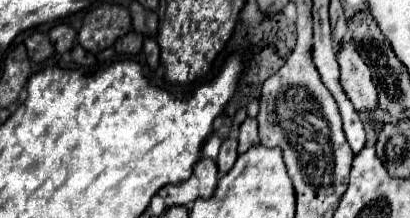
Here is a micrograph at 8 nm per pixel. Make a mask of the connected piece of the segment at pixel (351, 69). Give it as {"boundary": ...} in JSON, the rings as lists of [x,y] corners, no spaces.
{"boundary":[[[345,43],[345,49],[337,53],[341,65],[341,85],[351,99],[355,111],[373,113],[377,109],[377,91],[371,83],[369,67],[357,57],[353,43]]]}

